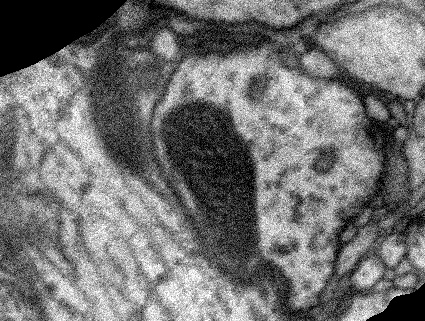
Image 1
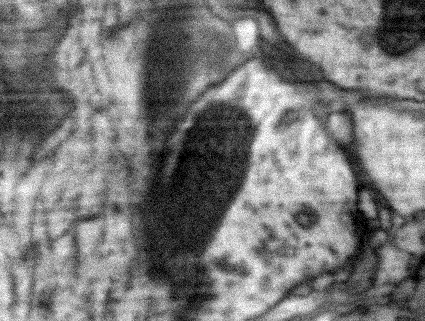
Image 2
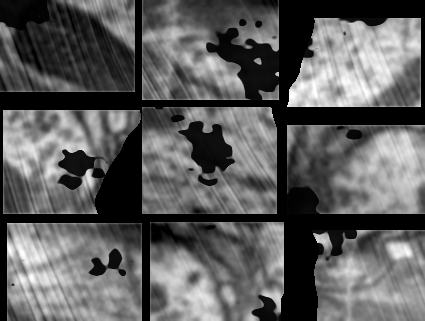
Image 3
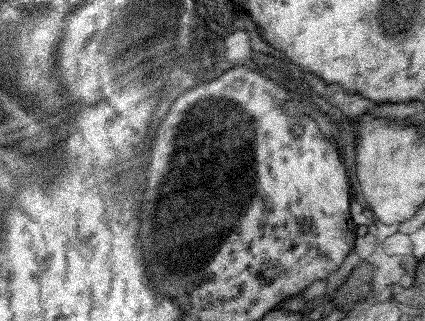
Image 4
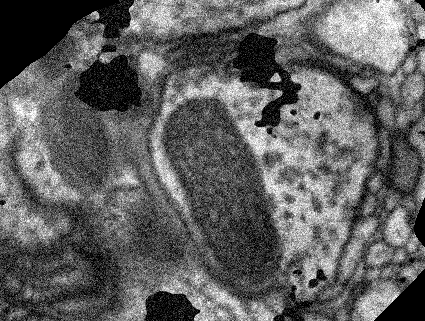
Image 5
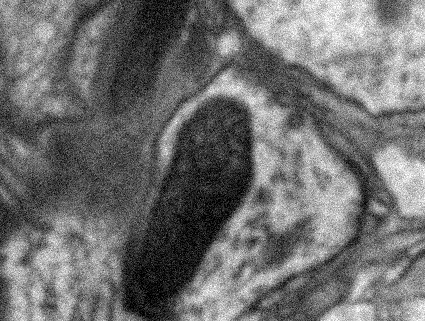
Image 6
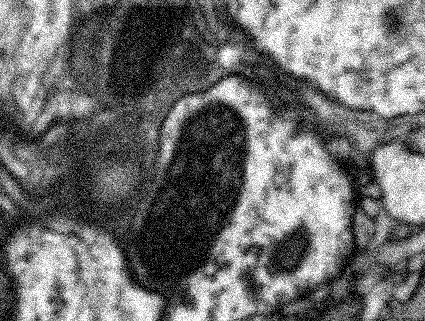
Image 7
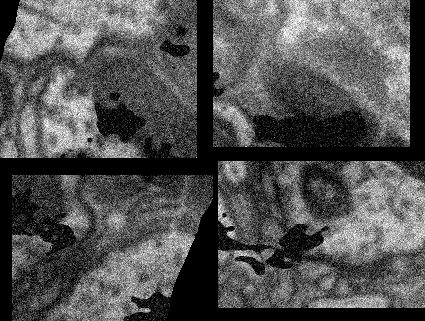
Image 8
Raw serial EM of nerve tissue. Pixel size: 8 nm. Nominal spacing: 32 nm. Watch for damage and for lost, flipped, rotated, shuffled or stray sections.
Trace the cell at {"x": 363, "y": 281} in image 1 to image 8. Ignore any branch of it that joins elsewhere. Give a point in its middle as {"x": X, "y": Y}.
{"x": 8, "y": 153}

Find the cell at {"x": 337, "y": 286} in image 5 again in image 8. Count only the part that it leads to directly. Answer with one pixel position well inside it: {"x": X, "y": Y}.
{"x": 39, "y": 80}

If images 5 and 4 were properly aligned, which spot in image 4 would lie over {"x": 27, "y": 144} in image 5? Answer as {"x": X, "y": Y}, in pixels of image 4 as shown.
{"x": 91, "y": 15}

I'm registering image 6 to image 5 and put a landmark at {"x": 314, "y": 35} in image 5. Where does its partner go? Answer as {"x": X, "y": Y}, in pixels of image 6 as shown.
{"x": 366, "y": 145}

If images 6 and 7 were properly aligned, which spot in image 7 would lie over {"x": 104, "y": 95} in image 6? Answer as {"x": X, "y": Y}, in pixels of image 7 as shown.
{"x": 108, "y": 87}

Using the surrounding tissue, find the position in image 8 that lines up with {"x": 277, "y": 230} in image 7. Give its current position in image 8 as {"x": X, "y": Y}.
{"x": 350, "y": 186}

